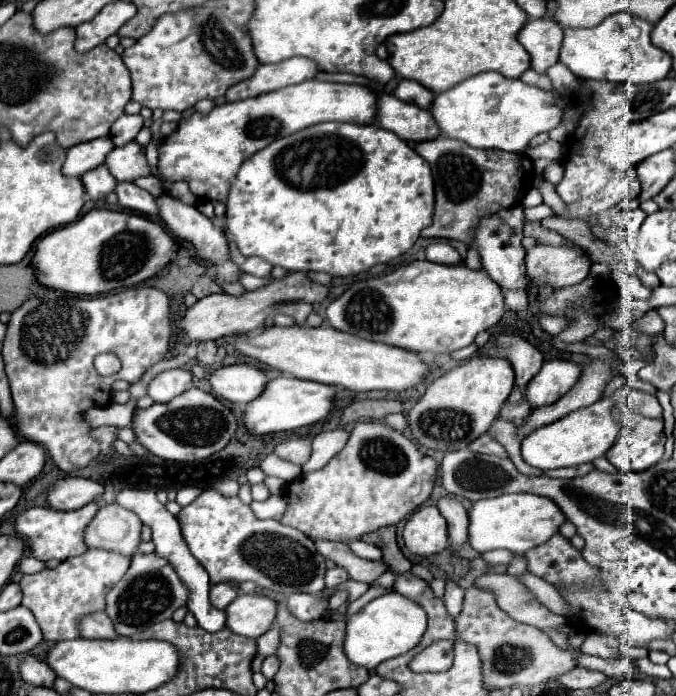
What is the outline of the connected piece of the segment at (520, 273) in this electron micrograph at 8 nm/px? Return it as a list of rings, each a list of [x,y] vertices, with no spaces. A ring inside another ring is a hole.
[[[522,206],[508,208],[506,212],[498,212],[498,216],[490,216],[482,220],[476,238],[472,242],[472,246],[480,250],[482,268],[496,284],[500,284],[500,288],[506,290],[530,290],[530,280],[526,276],[526,264],[524,264],[524,246],[520,244],[522,226],[524,226],[522,210],[524,210]]]

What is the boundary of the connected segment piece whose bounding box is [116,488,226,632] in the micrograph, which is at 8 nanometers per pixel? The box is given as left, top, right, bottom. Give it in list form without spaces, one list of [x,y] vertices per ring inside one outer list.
[[[124,488],[121,490],[117,497],[116,502],[132,510],[140,520],[142,524],[150,526],[152,528],[152,542],[156,546],[156,552],[160,558],[164,558],[178,574],[178,578],[186,584],[190,596],[188,596],[188,610],[196,616],[198,620],[198,626],[204,628],[206,632],[218,632],[220,628],[226,626],[226,614],[224,610],[218,610],[210,604],[210,578],[206,576],[206,570],[198,564],[198,560],[194,560],[194,556],[190,556],[190,550],[188,550],[188,544],[184,542],[182,534],[180,534],[180,526],[178,526],[178,520],[166,510],[164,504],[158,502],[156,498],[156,492],[154,490],[142,490],[140,488]]]

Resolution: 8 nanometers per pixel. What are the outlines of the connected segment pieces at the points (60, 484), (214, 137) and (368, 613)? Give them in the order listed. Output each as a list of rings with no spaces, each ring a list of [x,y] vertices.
[[[64,476],[48,488],[48,504],[54,510],[76,510],[94,502],[102,494],[102,486],[82,476]]]
[[[306,80],[286,90],[268,92],[258,98],[224,102],[214,106],[208,116],[194,112],[190,118],[180,120],[178,128],[166,136],[158,148],[158,172],[168,182],[186,180],[192,194],[198,198],[224,202],[228,198],[232,178],[240,170],[242,162],[274,140],[322,122],[374,124],[376,114],[378,96],[366,86]]]
[[[390,592],[386,596],[380,596],[368,602],[356,614],[348,616],[346,636],[344,636],[344,654],[352,664],[372,670],[380,662],[390,660],[414,648],[420,642],[424,630],[426,630],[426,612],[412,600],[406,600],[404,596],[400,596],[398,592]]]

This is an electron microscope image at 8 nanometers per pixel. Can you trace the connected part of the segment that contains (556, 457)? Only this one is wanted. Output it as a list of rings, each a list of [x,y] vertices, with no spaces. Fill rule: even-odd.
[[[602,398],[592,406],[580,408],[552,424],[536,428],[522,440],[524,462],[540,470],[554,470],[554,468],[568,468],[584,462],[594,462],[596,458],[604,456],[618,436],[618,424],[612,416],[612,406],[614,402],[610,398]]]

